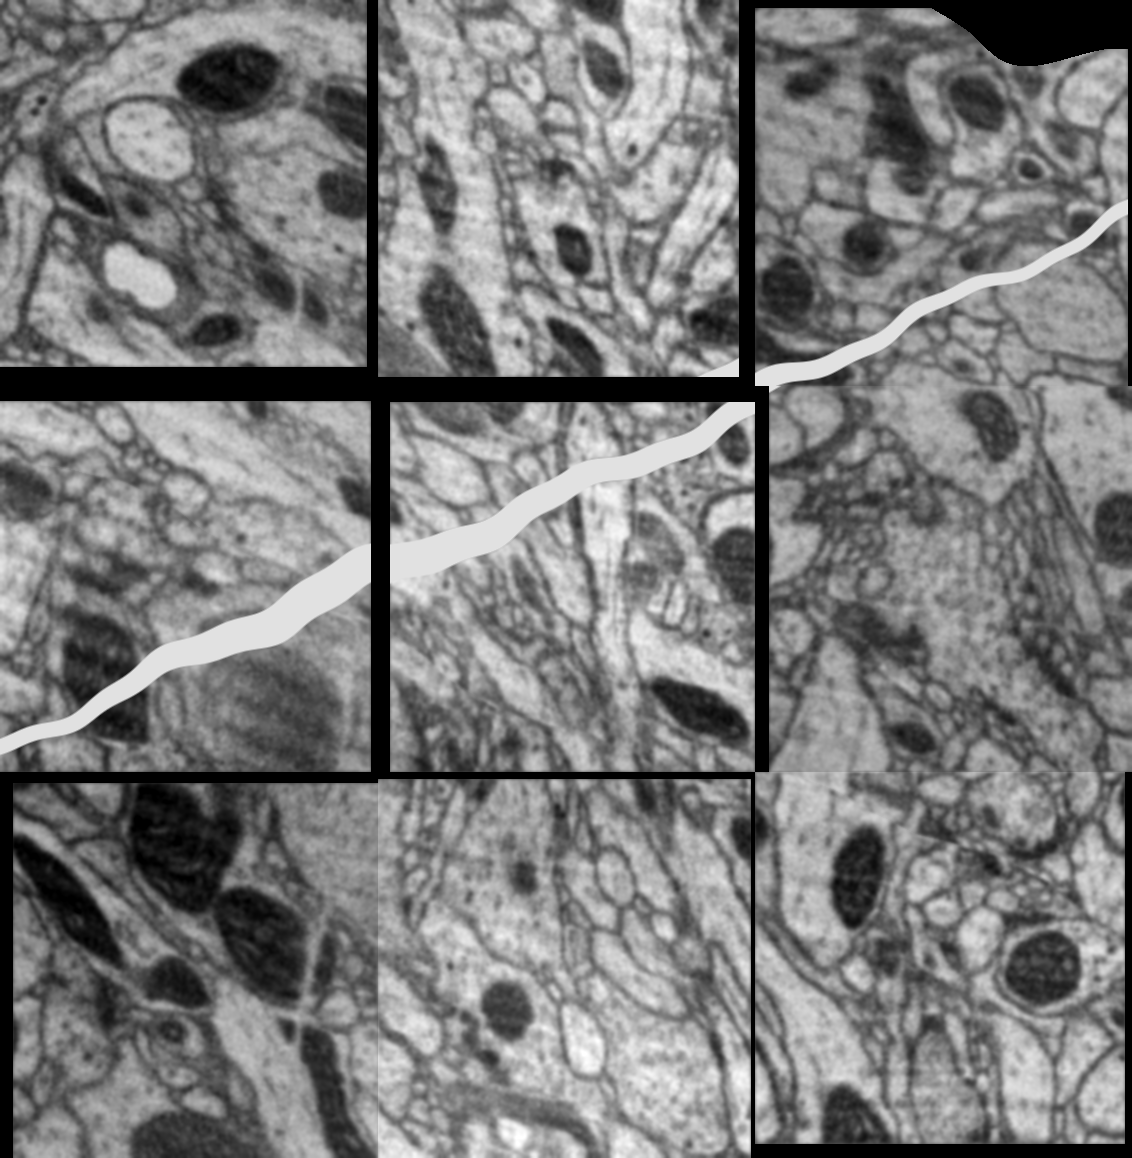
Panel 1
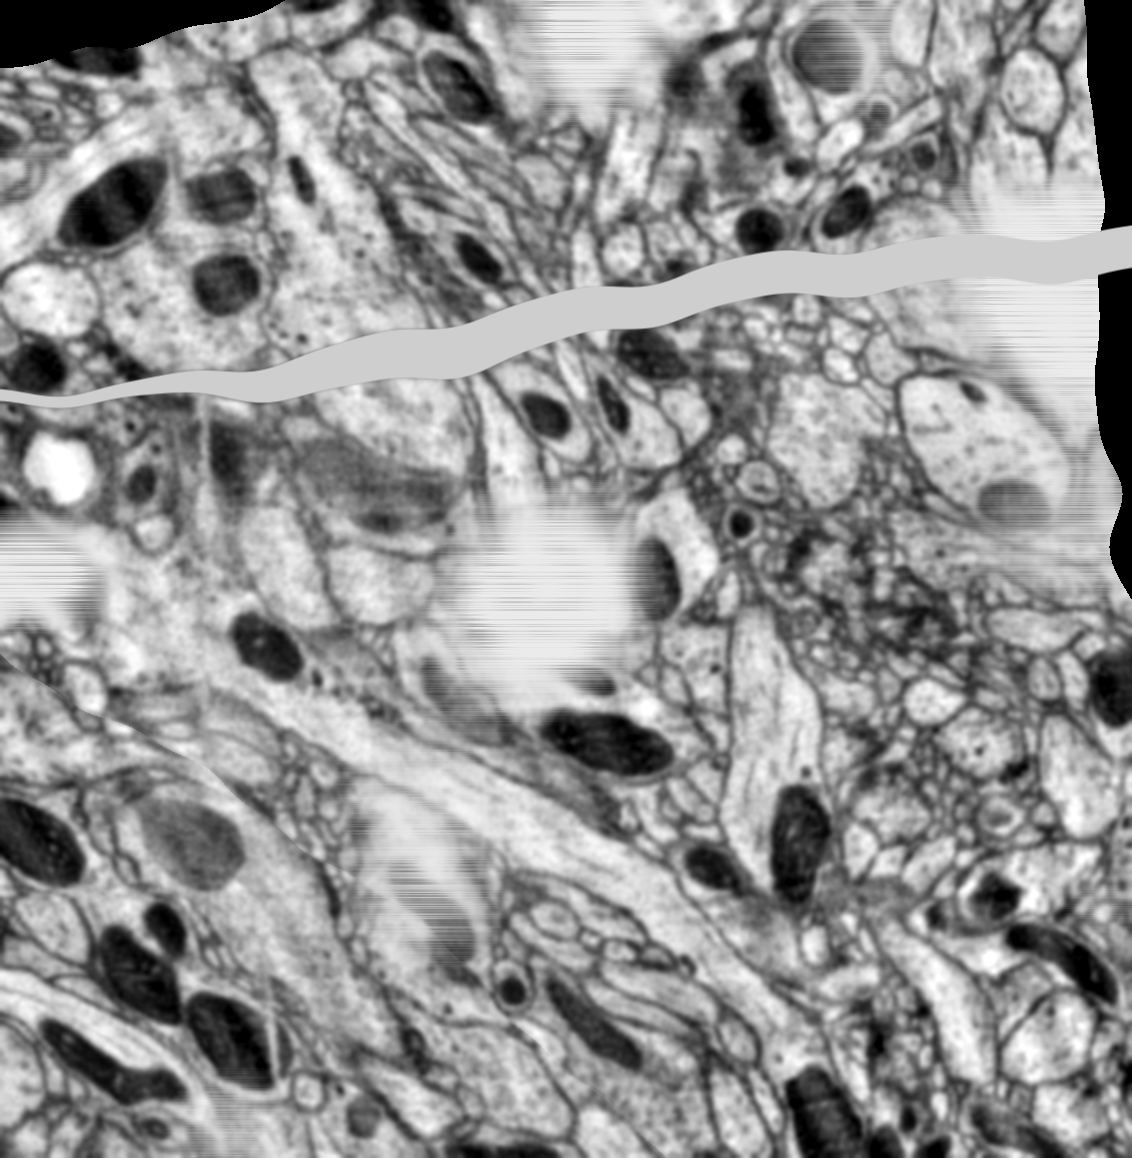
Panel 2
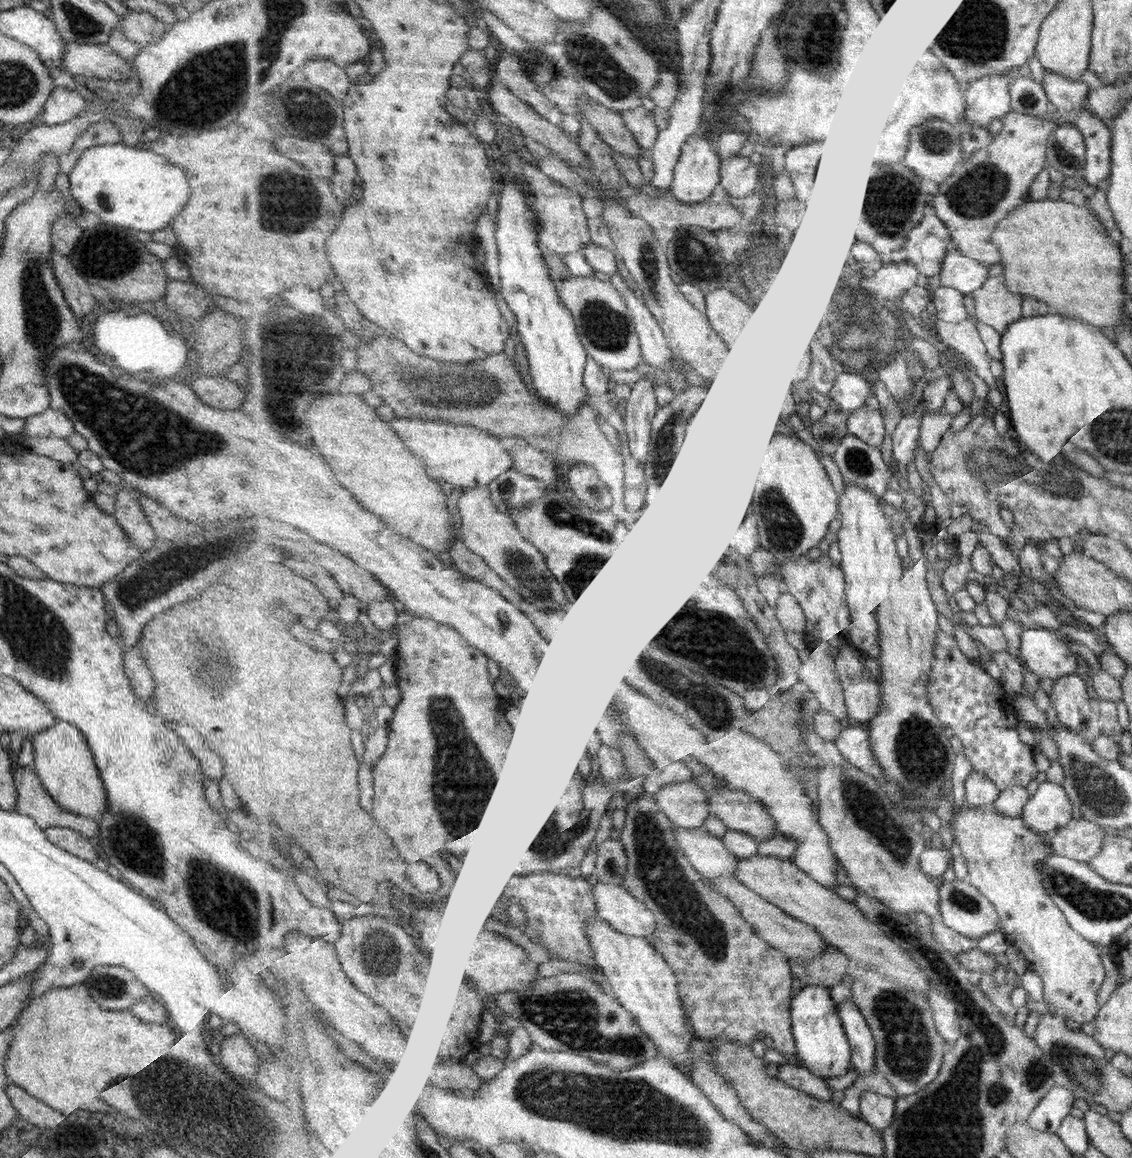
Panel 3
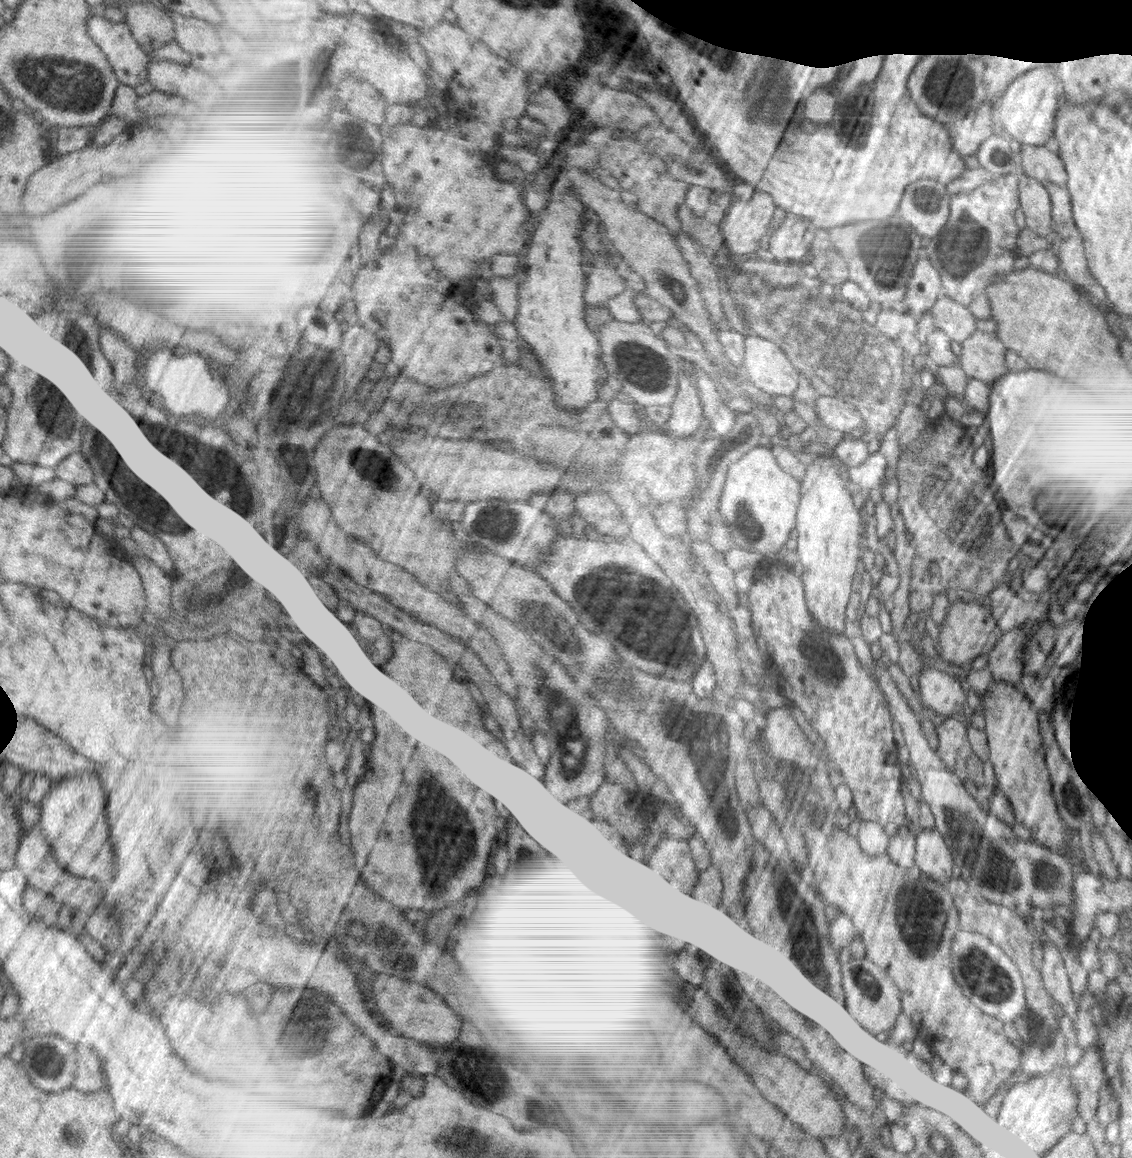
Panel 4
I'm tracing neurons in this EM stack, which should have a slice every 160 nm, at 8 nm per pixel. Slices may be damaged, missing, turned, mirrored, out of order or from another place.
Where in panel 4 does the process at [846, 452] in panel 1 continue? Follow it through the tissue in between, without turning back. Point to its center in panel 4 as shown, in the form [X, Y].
[837, 414]

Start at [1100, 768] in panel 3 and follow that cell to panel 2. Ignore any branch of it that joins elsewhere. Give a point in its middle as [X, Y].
[999, 815]

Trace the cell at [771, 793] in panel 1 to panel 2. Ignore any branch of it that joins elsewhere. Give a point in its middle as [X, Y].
[676, 786]

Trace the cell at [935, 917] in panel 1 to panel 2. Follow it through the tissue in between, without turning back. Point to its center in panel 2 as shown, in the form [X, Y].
[889, 864]

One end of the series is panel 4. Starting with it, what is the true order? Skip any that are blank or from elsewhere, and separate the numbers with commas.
4, 3, 2, 1

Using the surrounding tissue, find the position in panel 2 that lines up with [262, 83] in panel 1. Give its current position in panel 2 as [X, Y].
[139, 205]

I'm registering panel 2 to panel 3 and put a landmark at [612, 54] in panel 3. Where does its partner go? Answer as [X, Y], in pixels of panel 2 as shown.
[494, 100]

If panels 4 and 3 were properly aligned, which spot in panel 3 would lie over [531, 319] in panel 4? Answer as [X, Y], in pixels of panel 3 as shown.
[512, 281]

